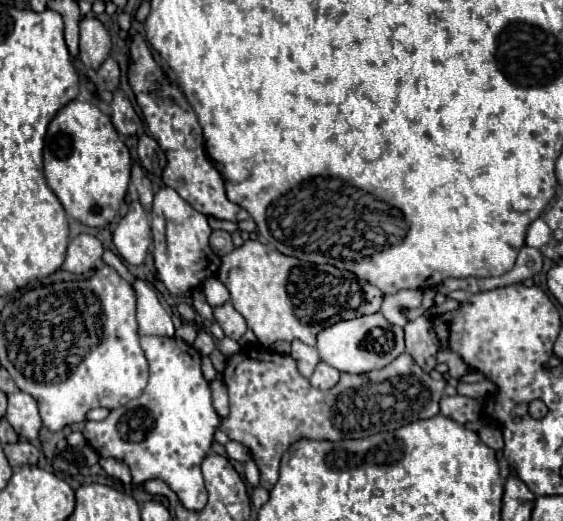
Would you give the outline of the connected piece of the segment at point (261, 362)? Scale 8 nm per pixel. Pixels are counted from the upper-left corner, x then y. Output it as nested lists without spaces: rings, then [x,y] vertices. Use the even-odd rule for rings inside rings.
[[[253,349],[253,351],[241,351],[235,357],[227,361],[227,369],[223,373],[223,381],[229,389],[229,415],[221,419],[219,429],[229,435],[229,439],[243,443],[261,473],[261,487],[267,491],[273,489],[273,485],[279,479],[279,461],[281,455],[297,441],[301,439],[315,439],[315,441],[343,441],[343,439],[359,439],[359,437],[369,437],[381,431],[395,431],[407,423],[419,421],[419,419],[429,419],[439,413],[439,399],[445,389],[445,379],[433,379],[429,373],[425,373],[415,361],[403,353],[399,355],[389,367],[381,371],[373,371],[369,375],[351,375],[343,373],[339,383],[333,389],[321,391],[315,389],[303,375],[299,375],[295,361],[289,355],[279,355],[267,349]],[[369,383],[391,383],[391,393],[375,393],[373,397],[367,395],[365,385]],[[357,393],[363,397],[363,411],[357,407]]]

